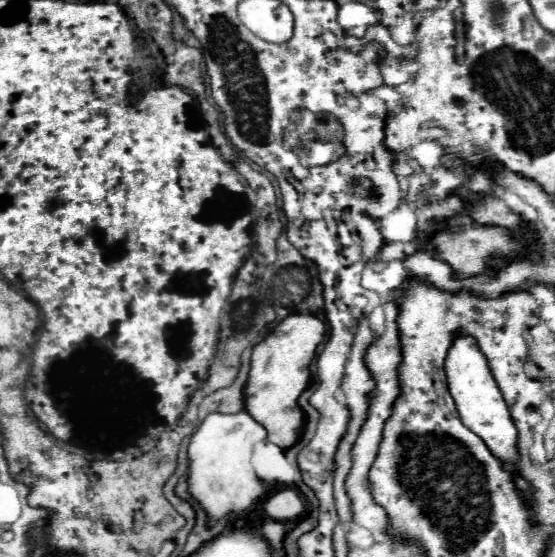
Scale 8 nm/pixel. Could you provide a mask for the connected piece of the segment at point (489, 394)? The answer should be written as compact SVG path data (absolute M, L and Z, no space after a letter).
M456 337L452 349L448 351L448 357L446 357L446 375L448 375L450 393L456 401L462 423L468 429L472 429L478 437L482 437L482 441L488 445L488 449L504 461L504 467L508 471L516 471L518 433L516 433L516 427L512 425L508 407L504 405L504 397L488 369L488 361L480 353L480 349L478 349L476 341L472 341L472 337Z

